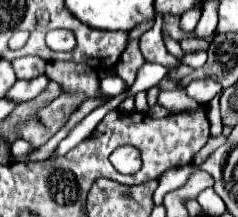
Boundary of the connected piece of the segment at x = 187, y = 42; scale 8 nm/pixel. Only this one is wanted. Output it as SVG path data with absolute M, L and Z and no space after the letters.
M184 38L179 42L182 52L191 53L196 50L208 50L208 42L202 38Z

